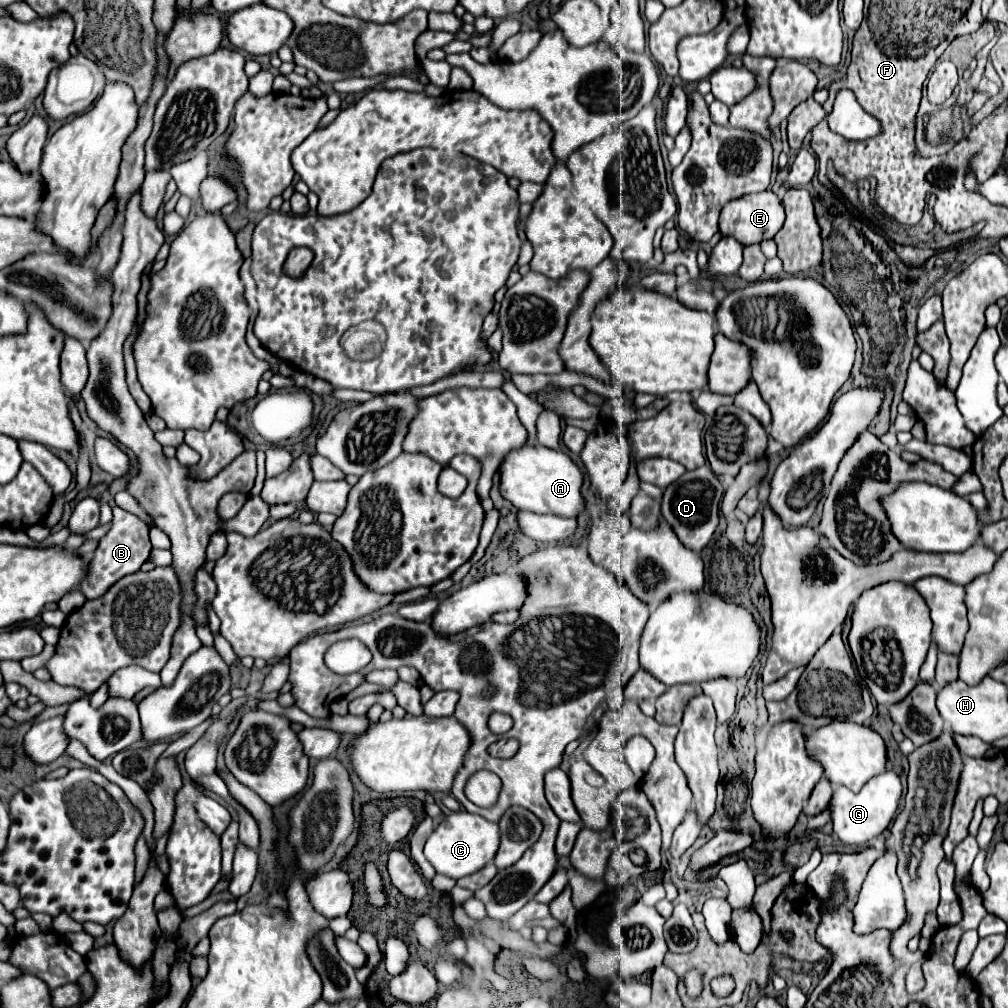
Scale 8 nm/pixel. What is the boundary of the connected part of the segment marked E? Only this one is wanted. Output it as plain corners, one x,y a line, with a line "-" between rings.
774,191
742,195
720,213
720,233
736,237
742,245
772,239
784,225
784,207

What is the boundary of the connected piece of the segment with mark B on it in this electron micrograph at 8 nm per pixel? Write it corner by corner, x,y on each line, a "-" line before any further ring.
114,507
112,527
100,539
100,543
96,547
96,553
94,553
94,559
88,565
88,573
80,583
80,591
84,593
84,597
88,601
96,599
96,597
102,597
108,591
108,587
112,587
118,579
140,571
140,567
150,557
150,549
152,549
152,545
150,545
150,539
148,539
148,525
142,519
138,519
136,515
132,515
132,513
128,513
120,507

